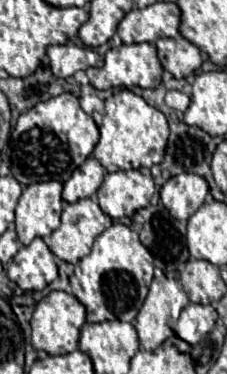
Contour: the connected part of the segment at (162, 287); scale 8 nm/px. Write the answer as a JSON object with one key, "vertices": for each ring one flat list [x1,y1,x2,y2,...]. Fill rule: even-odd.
{"vertices":[[155,265,154,269,152,269,152,285,150,285,148,297,144,299,144,305,140,307,140,313,138,313,136,323,134,323,134,327,138,331,140,347,146,349,146,351,158,349,170,335,174,335,174,326,177,323,178,315,190,303,179,279,175,277,175,272,173,274,174,276,171,278,166,275,165,271,157,268]]}

